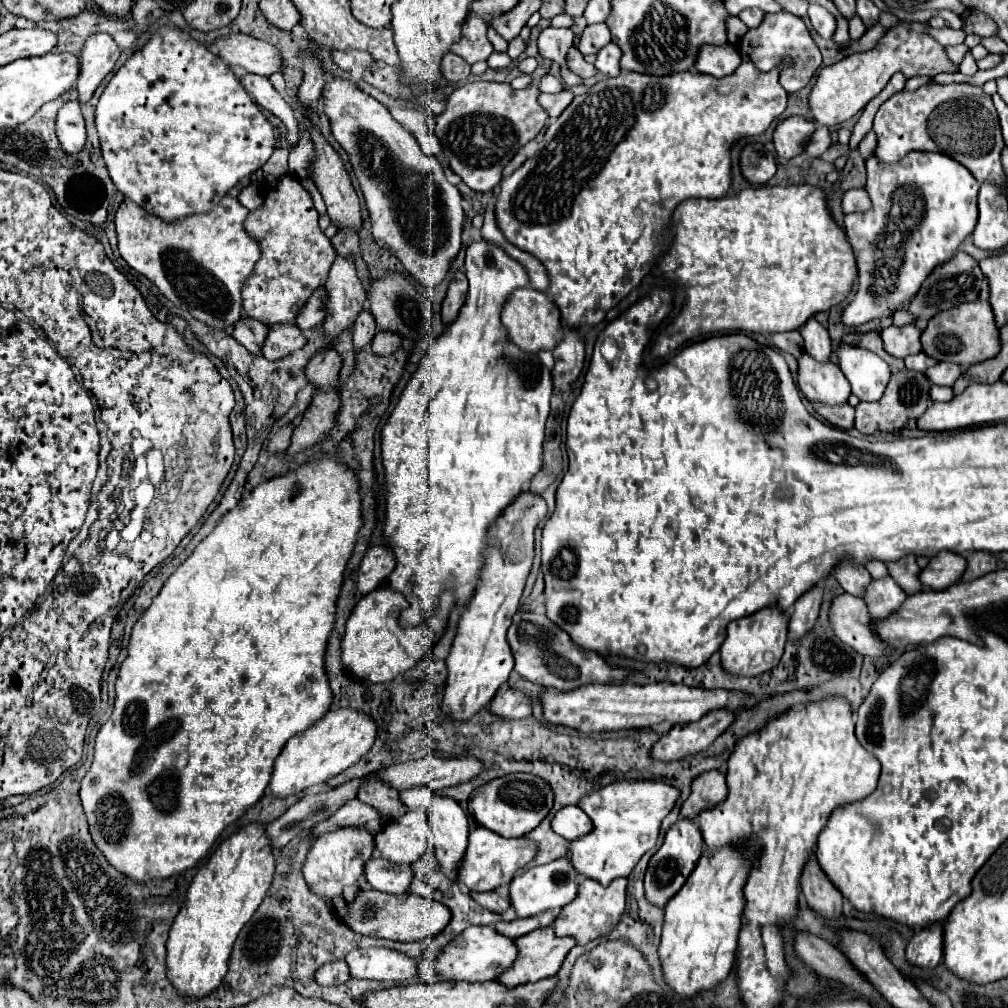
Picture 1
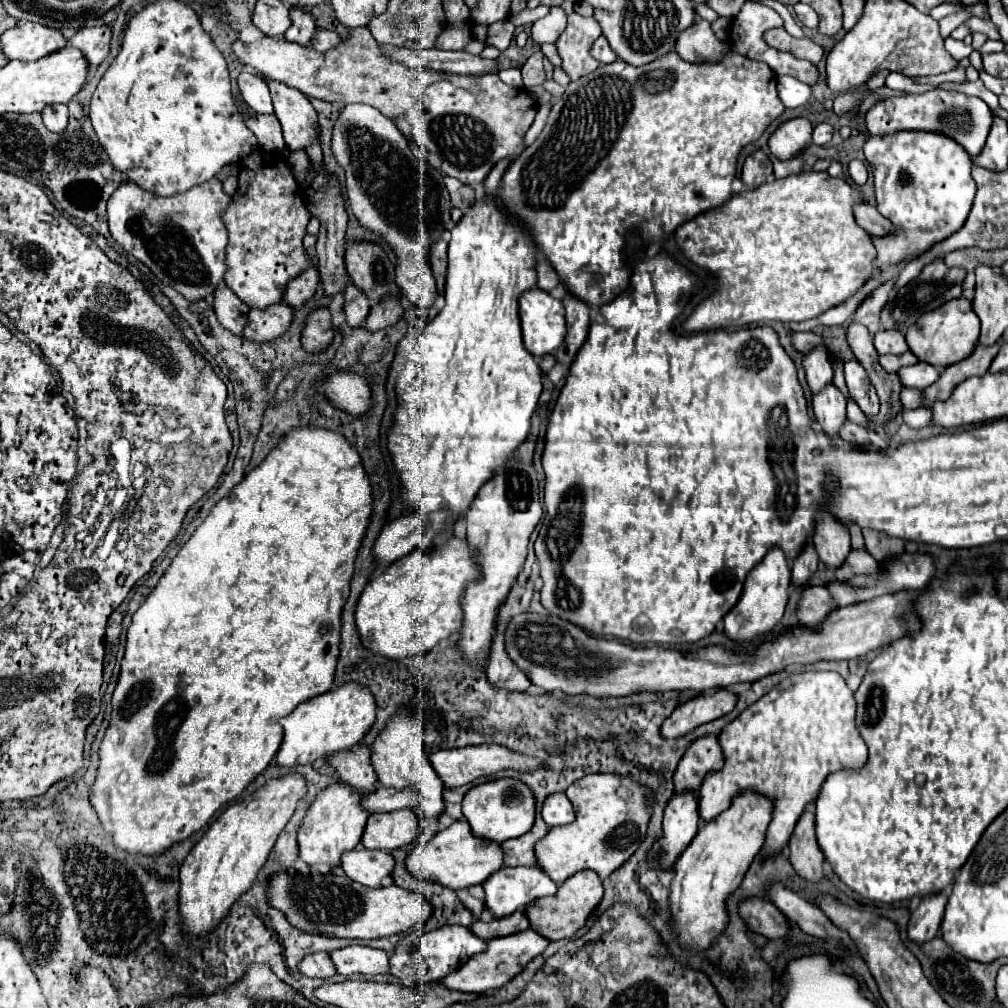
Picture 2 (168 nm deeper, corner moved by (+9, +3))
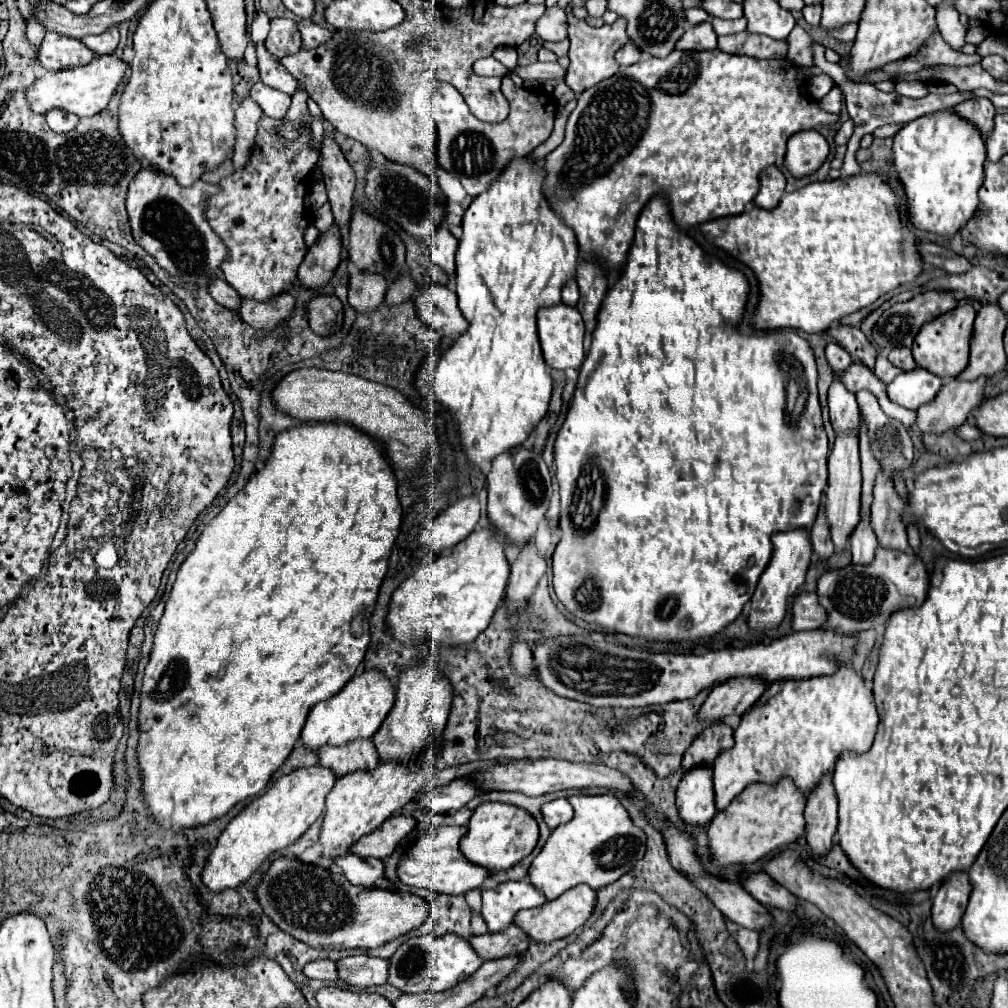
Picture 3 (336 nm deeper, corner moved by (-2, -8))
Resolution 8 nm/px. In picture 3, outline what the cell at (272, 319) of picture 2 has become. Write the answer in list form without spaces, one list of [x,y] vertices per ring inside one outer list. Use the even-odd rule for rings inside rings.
[[[292,294],[276,296],[268,304],[256,304],[254,300],[242,300],[240,316],[246,324],[260,330],[274,330],[276,326],[284,326],[288,316],[292,316],[292,308],[296,306],[296,298]]]

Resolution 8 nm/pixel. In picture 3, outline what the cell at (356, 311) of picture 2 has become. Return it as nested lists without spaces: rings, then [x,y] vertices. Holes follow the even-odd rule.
[[[358,272],[350,276],[348,286],[348,302],[356,312],[370,314],[374,312],[382,302],[386,294],[386,280],[378,274],[366,274]]]

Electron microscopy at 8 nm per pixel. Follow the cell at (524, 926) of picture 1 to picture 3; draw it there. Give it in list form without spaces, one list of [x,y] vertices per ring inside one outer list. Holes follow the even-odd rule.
[[[510,924],[502,932],[488,932],[482,936],[472,936],[468,942],[484,960],[496,960],[496,958],[518,956],[526,952],[530,946],[530,936],[516,924]]]

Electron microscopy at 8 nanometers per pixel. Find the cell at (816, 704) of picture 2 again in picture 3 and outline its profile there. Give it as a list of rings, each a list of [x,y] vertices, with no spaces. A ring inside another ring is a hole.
[[[850,664],[840,668],[836,676],[818,676],[812,680],[790,680],[782,684],[782,690],[768,698],[764,704],[754,706],[740,720],[740,726],[734,730],[734,748],[724,752],[720,760],[712,766],[714,772],[714,792],[716,808],[726,808],[746,786],[750,784],[778,784],[782,778],[790,778],[800,792],[806,796],[822,782],[824,776],[834,772],[834,766],[842,752],[864,754],[874,742],[878,728],[878,712],[872,700],[872,692],[864,686],[862,676],[858,676]]]

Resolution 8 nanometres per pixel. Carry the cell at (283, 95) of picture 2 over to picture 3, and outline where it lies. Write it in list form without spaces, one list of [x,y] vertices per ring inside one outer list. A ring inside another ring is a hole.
[[[256,44],[256,54],[258,54],[258,68],[260,68],[260,80],[270,86],[270,88],[276,88],[284,94],[294,94],[300,84],[278,64],[276,56],[272,56],[264,44]]]

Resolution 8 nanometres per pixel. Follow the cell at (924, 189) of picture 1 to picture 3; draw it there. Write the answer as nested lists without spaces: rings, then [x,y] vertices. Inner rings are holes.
[[[952,110],[912,120],[894,134],[892,162],[906,192],[906,220],[924,232],[954,236],[980,210],[978,188],[984,180],[986,146],[966,120]]]

